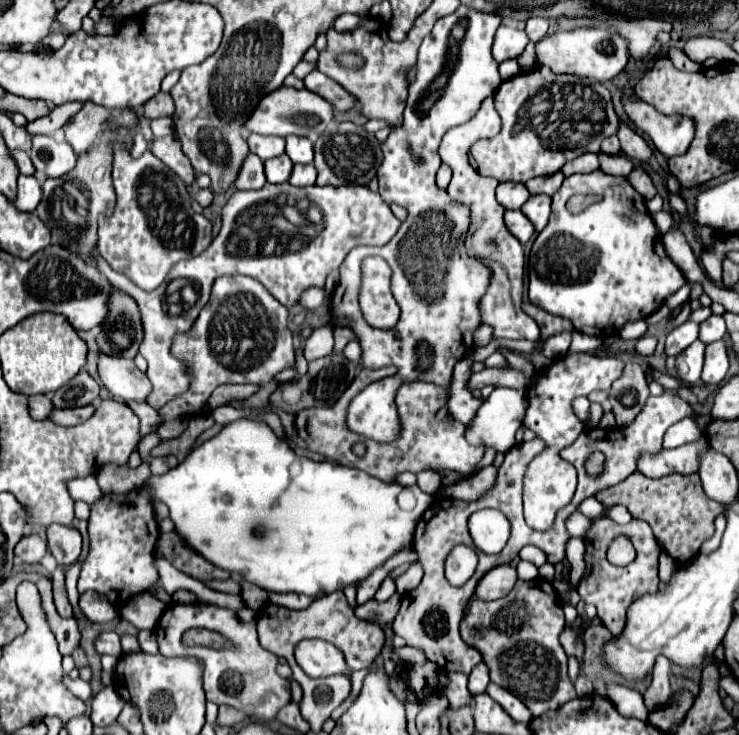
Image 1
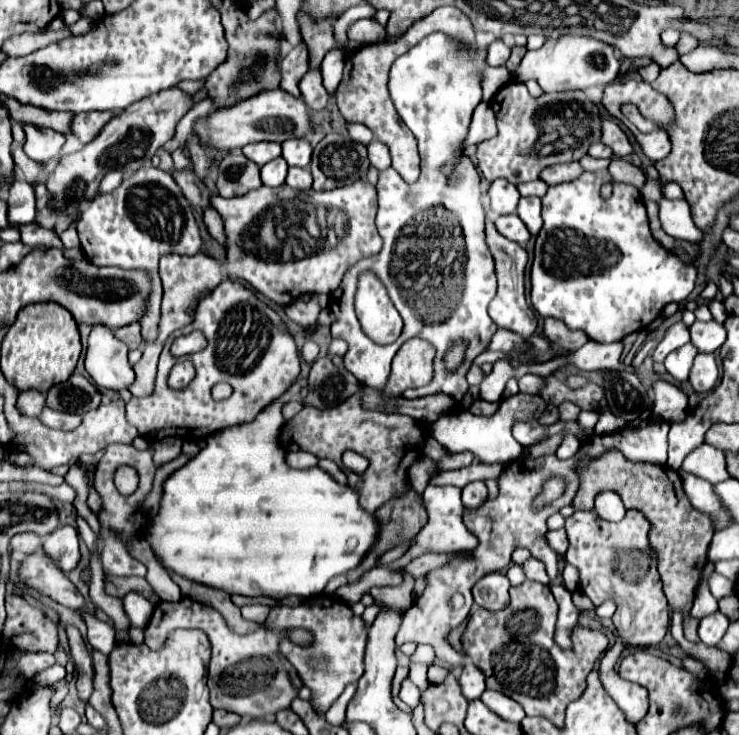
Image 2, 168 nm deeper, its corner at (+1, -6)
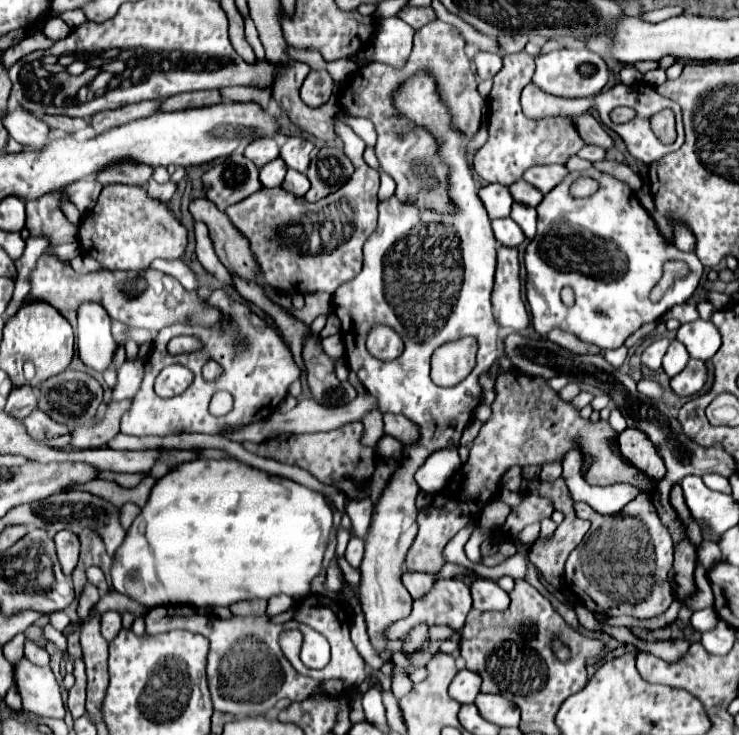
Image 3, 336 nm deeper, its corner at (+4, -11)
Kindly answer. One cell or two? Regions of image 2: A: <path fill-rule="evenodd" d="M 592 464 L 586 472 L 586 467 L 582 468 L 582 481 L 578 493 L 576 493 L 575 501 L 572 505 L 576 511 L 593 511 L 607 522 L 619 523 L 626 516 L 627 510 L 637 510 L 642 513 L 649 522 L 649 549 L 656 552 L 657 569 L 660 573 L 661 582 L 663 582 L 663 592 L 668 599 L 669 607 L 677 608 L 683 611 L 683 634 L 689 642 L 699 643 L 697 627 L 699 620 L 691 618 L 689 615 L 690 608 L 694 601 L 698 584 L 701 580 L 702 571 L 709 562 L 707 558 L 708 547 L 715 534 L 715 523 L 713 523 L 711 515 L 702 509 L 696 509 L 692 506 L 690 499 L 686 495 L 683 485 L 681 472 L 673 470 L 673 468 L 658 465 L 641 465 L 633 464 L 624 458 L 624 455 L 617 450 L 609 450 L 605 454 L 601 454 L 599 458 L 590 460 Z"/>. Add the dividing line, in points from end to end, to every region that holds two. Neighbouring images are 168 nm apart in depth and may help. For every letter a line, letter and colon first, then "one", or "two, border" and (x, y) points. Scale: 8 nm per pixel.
A: two, border (627, 509), (619, 498), (609, 490), (601, 493), (594, 500), (593, 510)

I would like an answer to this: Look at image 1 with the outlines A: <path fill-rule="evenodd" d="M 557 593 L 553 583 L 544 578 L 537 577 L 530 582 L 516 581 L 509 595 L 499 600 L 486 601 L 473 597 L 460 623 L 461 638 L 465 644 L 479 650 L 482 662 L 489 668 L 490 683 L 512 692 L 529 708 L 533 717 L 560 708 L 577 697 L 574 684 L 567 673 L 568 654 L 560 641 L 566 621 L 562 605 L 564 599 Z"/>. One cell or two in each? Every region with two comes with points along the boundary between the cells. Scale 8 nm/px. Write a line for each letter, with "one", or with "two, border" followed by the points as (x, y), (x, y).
A: one

